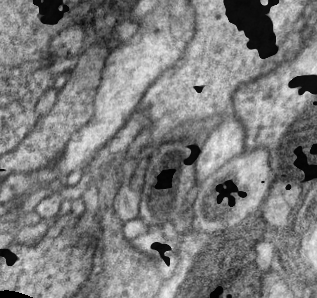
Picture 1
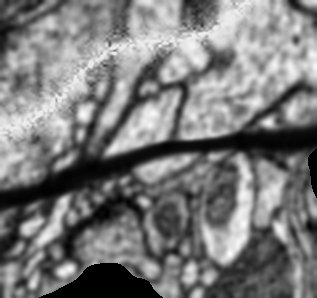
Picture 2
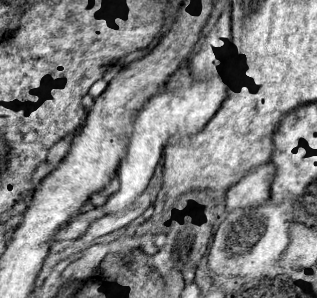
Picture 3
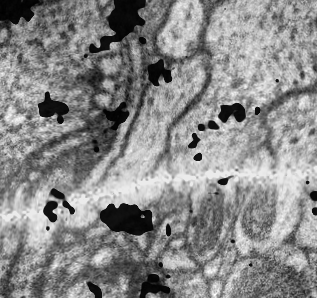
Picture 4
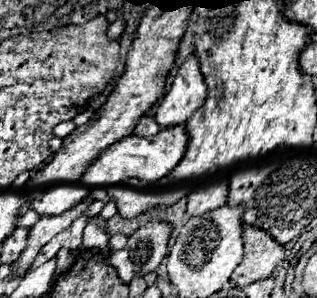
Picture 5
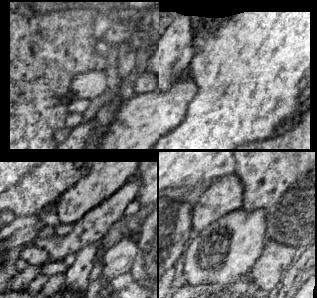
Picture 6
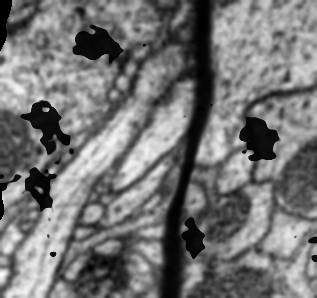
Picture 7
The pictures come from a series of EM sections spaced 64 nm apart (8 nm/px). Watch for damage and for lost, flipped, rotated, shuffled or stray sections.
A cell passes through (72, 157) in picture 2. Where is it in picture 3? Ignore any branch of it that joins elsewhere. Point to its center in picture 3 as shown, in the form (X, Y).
(59, 151)

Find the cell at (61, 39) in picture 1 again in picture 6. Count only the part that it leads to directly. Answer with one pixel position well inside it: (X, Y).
(91, 85)

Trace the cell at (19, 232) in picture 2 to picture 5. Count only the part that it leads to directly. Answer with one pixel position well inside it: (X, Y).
(11, 250)

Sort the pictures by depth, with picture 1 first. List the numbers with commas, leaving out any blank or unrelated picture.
1, 6, 4, 7, 3, 5, 2

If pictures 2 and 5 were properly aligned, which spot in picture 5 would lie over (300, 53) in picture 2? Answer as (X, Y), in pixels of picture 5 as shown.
(288, 117)

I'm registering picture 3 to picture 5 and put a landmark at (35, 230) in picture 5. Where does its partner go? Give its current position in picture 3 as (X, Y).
(94, 224)

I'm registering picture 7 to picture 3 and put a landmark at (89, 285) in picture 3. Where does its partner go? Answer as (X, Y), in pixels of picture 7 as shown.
(107, 283)

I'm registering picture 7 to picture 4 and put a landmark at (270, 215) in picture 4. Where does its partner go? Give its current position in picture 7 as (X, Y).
(241, 218)

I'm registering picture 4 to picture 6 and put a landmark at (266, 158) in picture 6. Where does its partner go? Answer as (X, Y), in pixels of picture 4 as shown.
(298, 121)

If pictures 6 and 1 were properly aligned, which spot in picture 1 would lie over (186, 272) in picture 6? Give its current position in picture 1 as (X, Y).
(195, 226)

